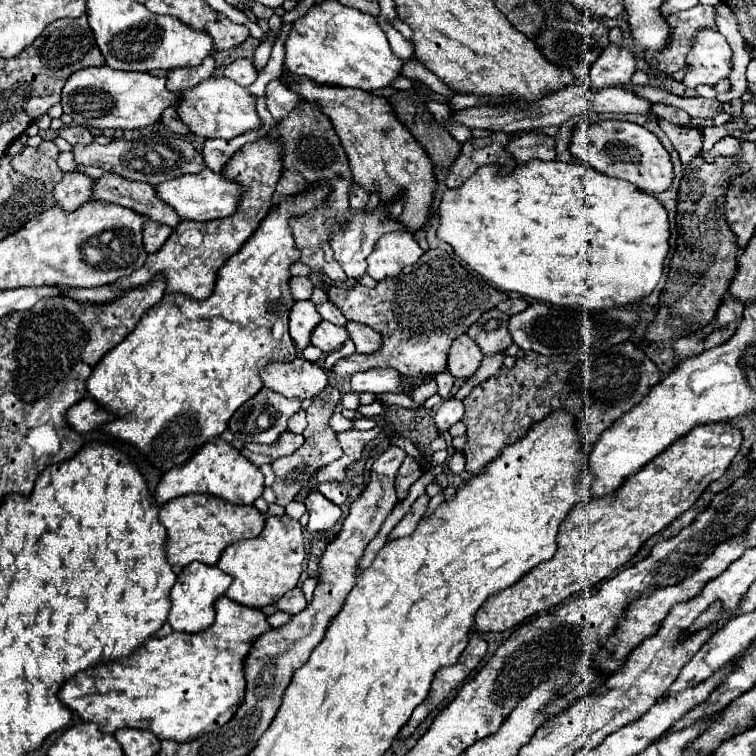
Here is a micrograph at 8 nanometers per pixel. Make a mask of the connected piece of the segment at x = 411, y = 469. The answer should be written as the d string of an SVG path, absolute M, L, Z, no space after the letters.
M407 456L397 472L397 478L395 478L395 490L397 490L397 498L403 500L409 492L409 486L423 474L421 466L415 462L415 458Z

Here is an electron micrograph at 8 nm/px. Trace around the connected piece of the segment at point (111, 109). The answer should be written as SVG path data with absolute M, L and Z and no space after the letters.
M109 66L85 68L71 74L63 88L63 112L73 118L75 124L99 128L99 130L137 130L161 122L165 108L177 108L183 102L181 90L169 90L165 76L153 76L149 72L123 72Z

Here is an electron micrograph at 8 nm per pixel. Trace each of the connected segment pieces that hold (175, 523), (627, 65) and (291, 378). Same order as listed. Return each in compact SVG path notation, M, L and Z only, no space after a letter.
M189 494L163 504L159 512L159 522L167 530L167 540L165 540L167 562L187 566L195 560L203 564L217 564L221 552L229 544L241 538L247 540L261 534L265 526L265 516L255 506L227 504L207 494Z
M609 44L599 60L591 68L591 90L603 90L607 86L627 86L635 72L635 56L625 46Z
M297 356L291 362L271 362L261 370L261 380L285 398L315 398L327 386L327 374L313 362Z

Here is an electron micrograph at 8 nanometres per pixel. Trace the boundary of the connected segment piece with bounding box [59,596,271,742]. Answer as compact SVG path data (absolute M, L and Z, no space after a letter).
M227 596L215 602L215 612L215 622L203 632L151 638L127 660L87 670L95 680L93 690L79 690L67 680L59 692L61 702L111 734L121 728L145 728L161 740L191 742L225 725L245 698L245 654L271 626L261 610L241 606Z

